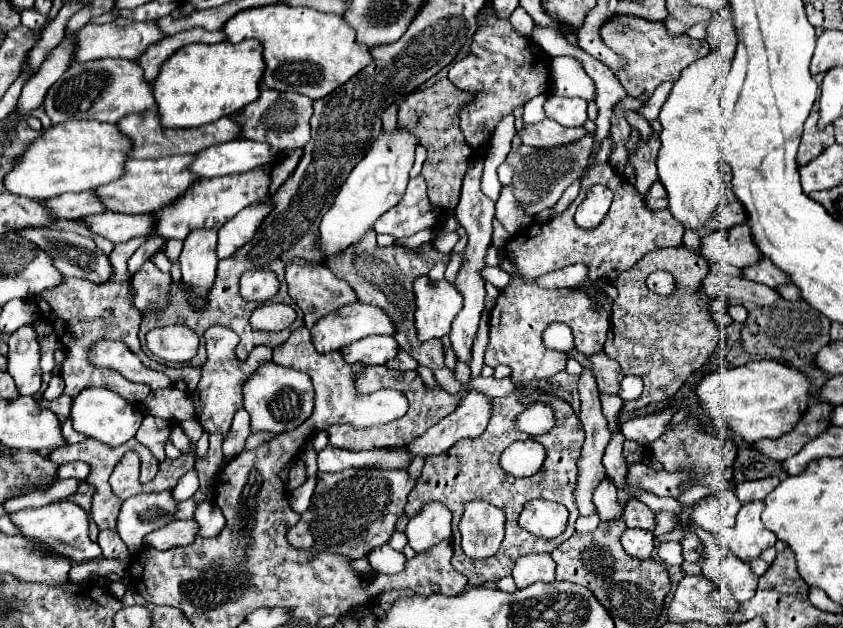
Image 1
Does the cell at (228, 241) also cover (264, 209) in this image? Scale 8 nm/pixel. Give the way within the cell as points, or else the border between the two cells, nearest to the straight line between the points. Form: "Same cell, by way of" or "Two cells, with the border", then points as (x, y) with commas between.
Same cell, by way of (242, 224)

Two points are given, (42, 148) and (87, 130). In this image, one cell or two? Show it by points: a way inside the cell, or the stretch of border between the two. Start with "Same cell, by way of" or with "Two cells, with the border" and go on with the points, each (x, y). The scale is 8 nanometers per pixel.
Same cell, by way of (65, 138)

